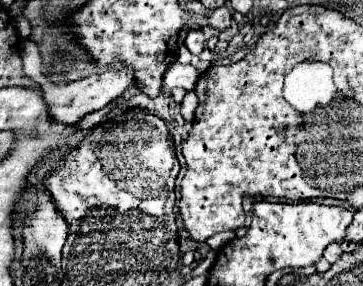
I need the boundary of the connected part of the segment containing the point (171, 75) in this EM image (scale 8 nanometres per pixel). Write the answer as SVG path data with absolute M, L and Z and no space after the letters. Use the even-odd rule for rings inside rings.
M174 63L168 69L168 73L164 75L164 91L174 89L174 87L184 87L186 91L190 91L196 87L198 77L200 77L200 71L196 67L192 67L190 63L188 65Z

